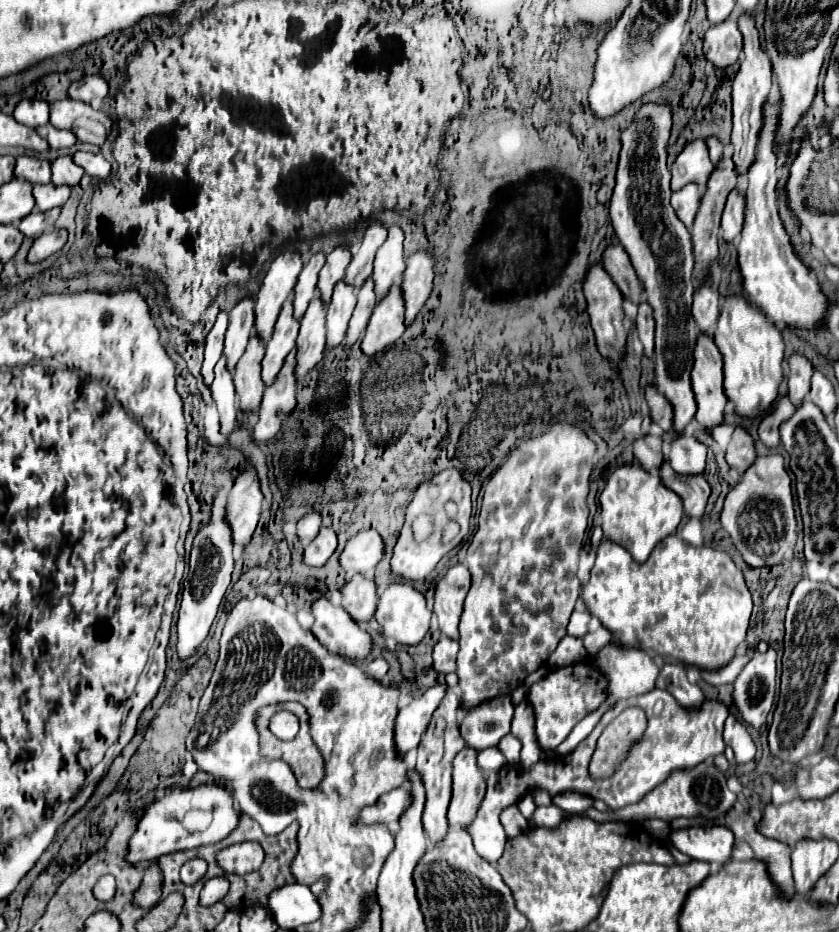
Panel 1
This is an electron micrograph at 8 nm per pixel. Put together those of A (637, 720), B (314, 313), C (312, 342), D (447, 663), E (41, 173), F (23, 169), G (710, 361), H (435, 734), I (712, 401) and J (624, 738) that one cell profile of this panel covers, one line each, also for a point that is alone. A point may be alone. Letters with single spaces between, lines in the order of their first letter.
A J
B C
D
E F
G I
H

